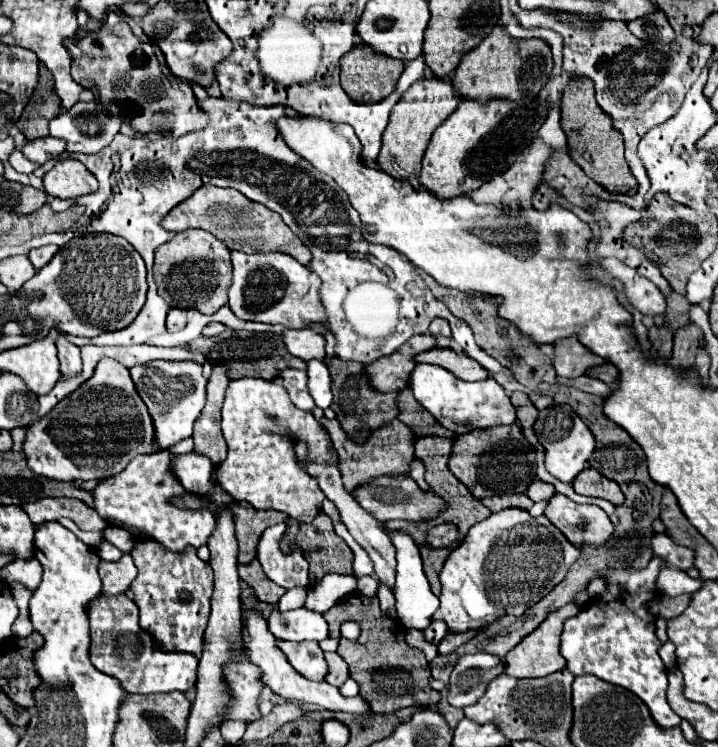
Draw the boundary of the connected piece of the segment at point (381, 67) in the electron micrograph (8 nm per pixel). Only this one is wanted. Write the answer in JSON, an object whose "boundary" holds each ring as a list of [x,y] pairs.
{"boundary":[[[358,45],[354,47],[350,53],[346,53],[340,59],[342,71],[340,71],[340,85],[346,91],[346,95],[354,101],[354,103],[378,103],[384,97],[388,97],[398,83],[398,77],[404,69],[402,61],[396,59],[388,59],[384,55],[372,53],[372,49],[368,45]]]}

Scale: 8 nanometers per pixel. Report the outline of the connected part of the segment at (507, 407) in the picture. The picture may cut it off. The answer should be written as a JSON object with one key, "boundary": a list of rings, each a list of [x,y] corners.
{"boundary":[[[420,363],[410,373],[408,385],[414,391],[416,401],[422,407],[426,407],[438,419],[440,425],[454,431],[456,435],[464,435],[476,429],[490,429],[496,425],[516,423],[516,409],[510,403],[510,397],[492,377],[484,381],[468,383],[468,381],[460,381],[458,377],[454,377],[450,371],[442,367]]]}

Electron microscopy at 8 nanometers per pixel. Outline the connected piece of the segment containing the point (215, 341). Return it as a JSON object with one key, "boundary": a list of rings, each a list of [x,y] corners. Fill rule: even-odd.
{"boundary":[[[226,329],[216,337],[198,337],[192,343],[188,343],[190,349],[198,349],[208,363],[212,365],[226,365],[226,373],[230,379],[240,379],[240,377],[260,377],[266,381],[276,379],[276,375],[286,369],[286,367],[296,367],[296,369],[306,369],[304,361],[298,361],[292,357],[280,335],[272,333],[250,333],[250,331],[232,331]]]}

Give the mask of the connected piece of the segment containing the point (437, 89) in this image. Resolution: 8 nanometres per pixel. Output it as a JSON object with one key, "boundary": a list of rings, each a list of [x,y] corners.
{"boundary":[[[436,77],[416,81],[416,85],[412,85],[402,95],[402,99],[394,105],[394,109],[390,113],[388,127],[384,129],[384,135],[382,135],[382,149],[376,159],[380,169],[384,169],[388,175],[392,175],[396,179],[408,181],[414,189],[420,189],[420,183],[418,183],[420,167],[422,167],[420,163],[422,163],[424,151],[428,147],[428,141],[430,141],[434,129],[438,125],[442,125],[444,119],[448,119],[448,115],[456,109],[458,103],[460,103],[460,99],[456,97],[450,81],[436,79]]]}

